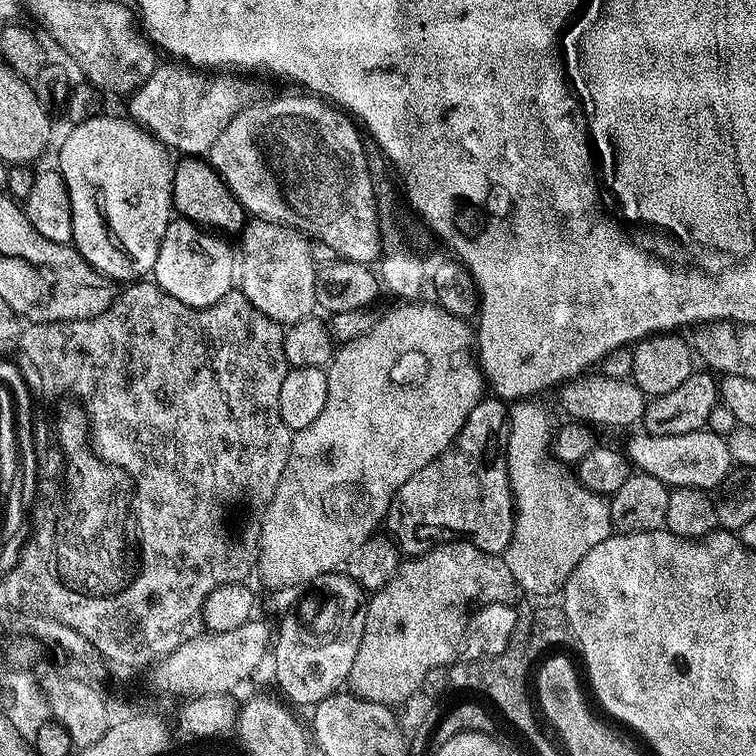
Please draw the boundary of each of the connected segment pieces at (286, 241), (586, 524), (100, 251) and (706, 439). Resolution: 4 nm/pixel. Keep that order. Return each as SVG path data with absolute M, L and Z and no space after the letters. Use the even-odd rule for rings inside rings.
M257 219L245 225L240 239L242 239L242 256L239 255L238 258L236 280L244 297L256 309L261 310L268 318L278 322L281 326L297 324L313 315L318 298L316 296L316 264L309 239L284 224Z
M535 399L517 400L508 408L508 442L504 456L508 459L508 476L520 488L544 488L544 500L520 500L514 504L516 530L512 545L503 553L517 585L536 596L559 593L570 578L574 566L608 536L613 535L610 503L568 476L559 463L544 465L554 435L554 423L548 412Z
M97 114L91 116L86 122L71 125L68 137L64 140L64 145L60 148L60 165L58 171L63 176L68 193L70 194L70 206L72 207L72 244L76 251L80 252L86 262L90 262L92 268L96 268L113 282L136 282L141 278L147 277L155 269L158 250L162 246L162 238L166 234L166 226L174 218L172 206L172 174L174 171L173 161L168 161L170 157L169 149L165 148L151 132L145 130L141 125L131 119L123 118L119 120L116 116L104 116Z
M641 430L637 436L629 438L626 455L633 469L658 478L672 488L719 489L734 471L733 449L729 441L707 430L677 436L654 436Z

